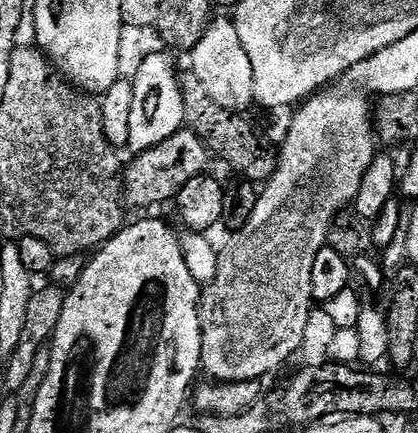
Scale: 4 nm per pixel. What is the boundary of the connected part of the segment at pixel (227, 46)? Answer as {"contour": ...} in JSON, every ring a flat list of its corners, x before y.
{"contour":[[212,18,205,29,201,41,189,53,193,78,205,85,205,90,221,109,229,109,236,113,247,113,255,103,253,89,253,65,249,62,249,53,245,53,245,45,241,45,241,37,237,37,237,29,230,18]]}

